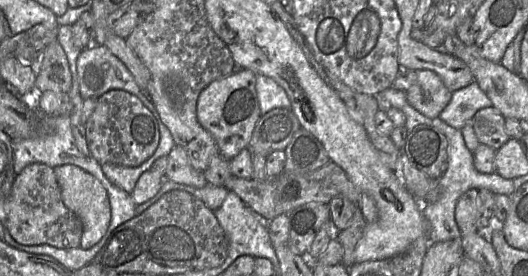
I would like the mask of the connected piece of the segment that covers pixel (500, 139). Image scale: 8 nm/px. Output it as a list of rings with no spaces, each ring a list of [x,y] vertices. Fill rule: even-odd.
[[[493,106],[477,111],[470,124],[479,142],[495,150],[510,139],[505,131],[505,117]]]

